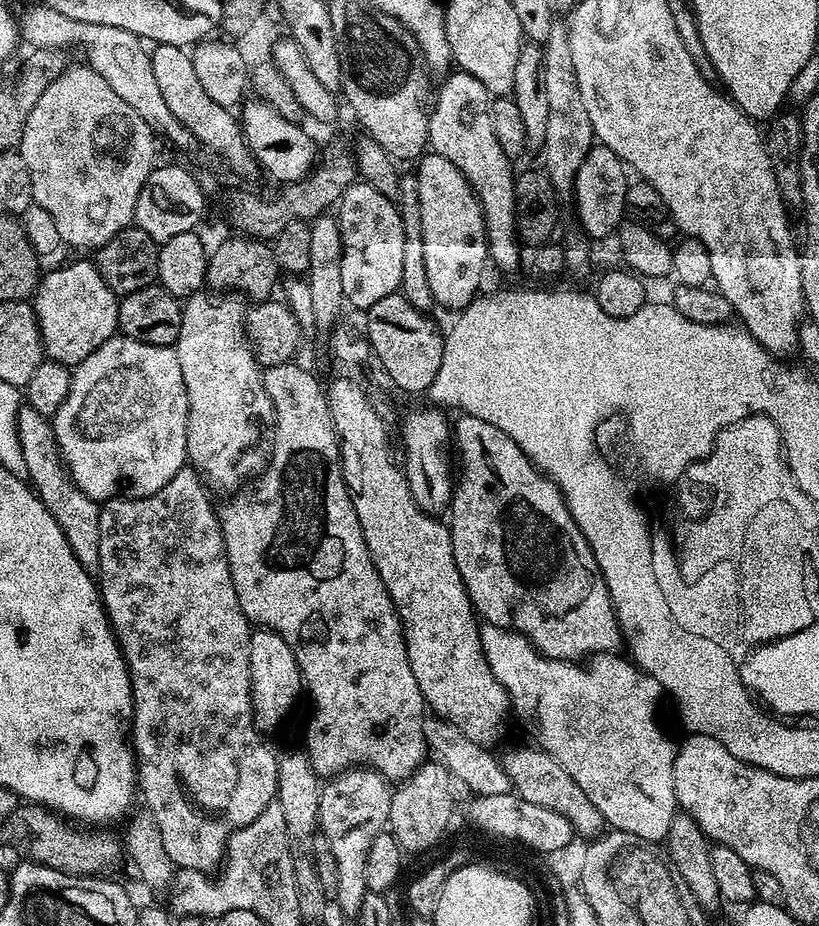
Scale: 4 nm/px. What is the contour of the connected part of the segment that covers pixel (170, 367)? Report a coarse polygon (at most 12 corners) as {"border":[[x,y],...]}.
{"border":[[123,334],[72,368],[50,423],[90,499],[186,467],[175,347]]}

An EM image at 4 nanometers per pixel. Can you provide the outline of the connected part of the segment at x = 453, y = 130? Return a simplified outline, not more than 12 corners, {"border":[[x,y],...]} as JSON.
{"border":[[447,73],[428,148],[476,191],[491,267],[520,268],[513,161],[486,86]]}

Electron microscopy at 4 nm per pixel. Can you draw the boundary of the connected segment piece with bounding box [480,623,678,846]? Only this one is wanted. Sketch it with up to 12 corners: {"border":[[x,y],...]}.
{"border":[[481,623],[517,716],[652,846],[678,814],[660,683],[620,654],[551,660]]}

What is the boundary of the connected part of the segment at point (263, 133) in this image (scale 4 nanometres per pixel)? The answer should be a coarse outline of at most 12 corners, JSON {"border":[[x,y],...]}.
{"border":[[249,99],[248,150],[281,185],[301,180],[318,147],[301,125]]}

